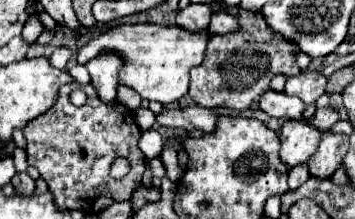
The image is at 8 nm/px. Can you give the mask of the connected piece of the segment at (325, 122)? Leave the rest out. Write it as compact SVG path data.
M325 106L325 108L317 108L317 112L315 112L311 124L313 124L315 128L319 128L321 132L325 132L325 130L329 130L337 120L339 120L339 112L337 112L337 108L333 108L333 106Z

